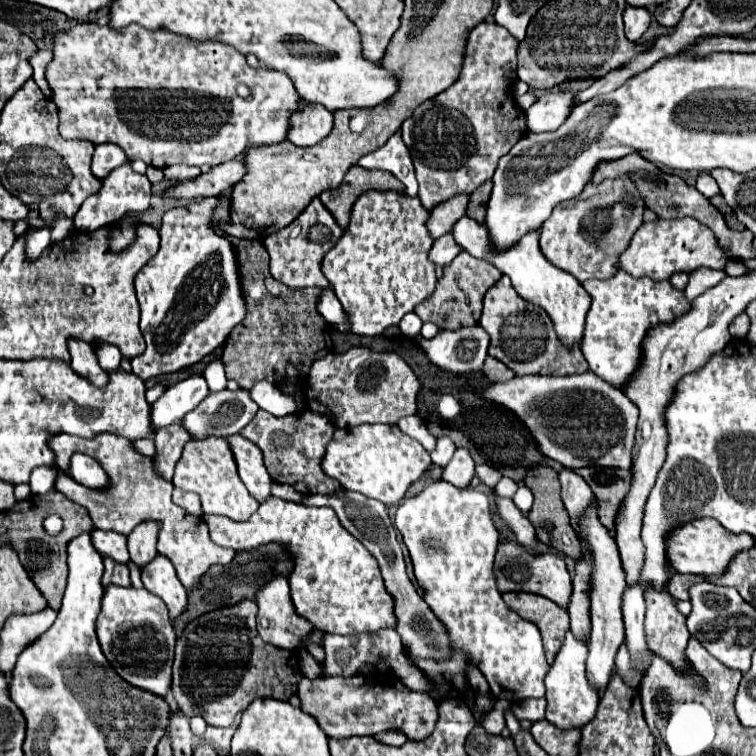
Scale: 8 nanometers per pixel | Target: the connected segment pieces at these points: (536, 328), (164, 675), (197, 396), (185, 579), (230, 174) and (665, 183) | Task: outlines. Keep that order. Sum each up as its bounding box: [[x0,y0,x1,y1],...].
[[480,276,588,376],[96,584,176,696],[150,374,210,428],[48,432,236,590],[166,158,246,198],[592,154,754,258]]

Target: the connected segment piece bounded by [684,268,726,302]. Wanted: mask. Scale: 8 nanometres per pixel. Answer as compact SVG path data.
M699 268L694 274L689 275L688 286L684 290L684 296L688 302L692 302L696 296L700 296L704 290L714 287L726 277L723 270L712 270L710 268Z

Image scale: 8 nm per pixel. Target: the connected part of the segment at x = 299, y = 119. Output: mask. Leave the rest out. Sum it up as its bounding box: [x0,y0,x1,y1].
[288,102,332,146]

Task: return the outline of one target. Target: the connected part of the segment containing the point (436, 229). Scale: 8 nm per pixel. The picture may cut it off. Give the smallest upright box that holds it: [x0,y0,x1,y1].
[426,198,468,240]

